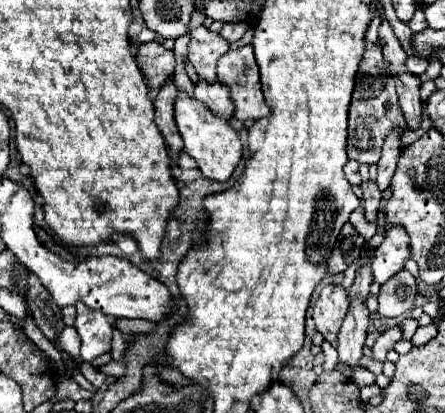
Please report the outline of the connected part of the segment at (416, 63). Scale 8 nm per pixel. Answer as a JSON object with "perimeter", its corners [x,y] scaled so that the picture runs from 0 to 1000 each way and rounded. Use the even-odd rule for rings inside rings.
{"perimeter":[[[917,136],[908,160],[912,160],[912,169],[917,169],[921,179],[930,179],[930,184],[944,184],[944,179],[957,169],[957,160],[962,160],[962,145],[953,145],[953,140],[939,140],[939,136]]]}

